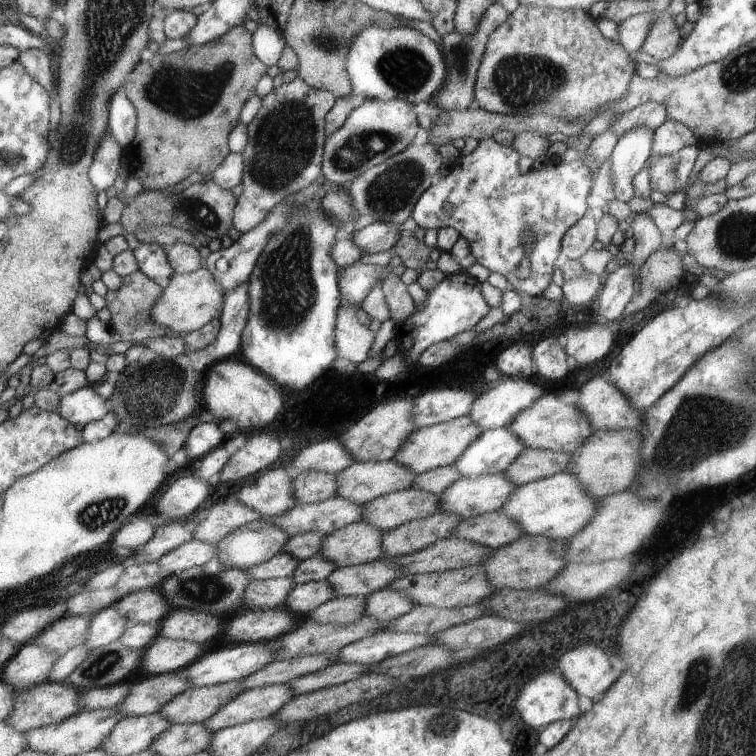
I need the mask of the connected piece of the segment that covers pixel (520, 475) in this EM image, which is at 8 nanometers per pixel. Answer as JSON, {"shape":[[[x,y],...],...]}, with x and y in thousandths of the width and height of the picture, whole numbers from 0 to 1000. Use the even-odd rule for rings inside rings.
{"shape":[[[694,590],[664,627],[676,639],[688,643],[749,623],[754,607],[755,601]]]}

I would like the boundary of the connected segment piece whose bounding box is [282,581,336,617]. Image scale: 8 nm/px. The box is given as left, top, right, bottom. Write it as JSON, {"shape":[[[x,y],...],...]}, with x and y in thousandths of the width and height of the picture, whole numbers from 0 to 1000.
{"shape":[[[431,769],[409,770],[392,774],[373,804],[402,816],[407,815],[409,810],[413,810],[419,802],[442,790],[444,788],[440,786],[440,778]]]}

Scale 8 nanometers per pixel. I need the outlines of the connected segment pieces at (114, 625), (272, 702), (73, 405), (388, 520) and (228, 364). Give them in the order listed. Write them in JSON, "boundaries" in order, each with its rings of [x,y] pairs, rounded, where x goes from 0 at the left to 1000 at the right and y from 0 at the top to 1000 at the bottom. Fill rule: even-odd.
{"boundaries":[[[[140,803],[119,816],[112,852],[118,858],[136,856],[151,849],[172,825],[151,803]]],[[[354,906],[323,913],[269,959],[280,970],[339,951],[353,951],[381,931],[392,919],[376,906]]],[[[119,508],[95,521],[85,522],[71,546],[82,549],[82,553],[98,562],[114,563],[116,560],[136,554],[146,542],[140,537],[140,528],[127,519],[128,512],[130,508]]],[[[540,644],[485,664],[476,689],[511,704],[536,690],[578,679],[579,668],[582,656]]],[[[317,471],[302,472],[276,484],[267,511],[265,524],[269,540],[278,542],[294,557],[311,556],[319,571],[344,569],[354,563],[368,550],[376,532],[373,519],[368,516],[368,511],[360,505],[360,501],[352,500],[345,491],[331,487],[331,483]]]]}

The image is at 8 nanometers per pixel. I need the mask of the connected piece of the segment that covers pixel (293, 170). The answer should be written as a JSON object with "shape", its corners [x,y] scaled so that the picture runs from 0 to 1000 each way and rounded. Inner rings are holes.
{"shape":[[[396,101],[386,108],[374,110],[365,122],[347,128],[347,140],[329,164],[329,189],[319,201],[323,210],[320,254],[308,278],[308,299],[317,310],[345,296],[354,283],[378,261],[413,245],[423,233],[430,193],[430,156],[446,135],[446,126],[437,120],[417,118]]]}

